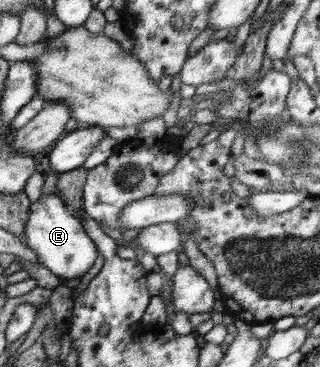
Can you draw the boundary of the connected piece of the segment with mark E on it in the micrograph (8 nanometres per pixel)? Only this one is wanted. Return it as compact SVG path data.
M41 194L38 201L29 204L24 236L25 243L37 252L37 262L60 278L62 284L72 278L86 280L99 266L96 259L98 249L84 230L83 221L66 206L58 194Z

